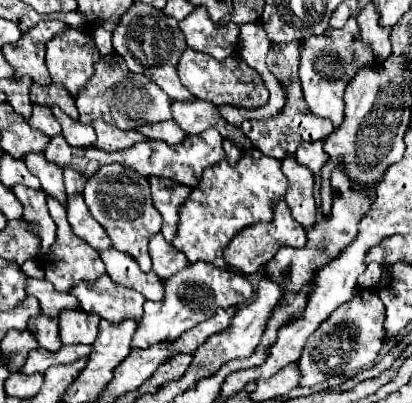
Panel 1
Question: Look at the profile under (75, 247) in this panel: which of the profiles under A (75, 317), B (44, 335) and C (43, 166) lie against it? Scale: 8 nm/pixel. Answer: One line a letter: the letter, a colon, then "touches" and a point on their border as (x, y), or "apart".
A: apart
B: apart
C: touches (56, 199)

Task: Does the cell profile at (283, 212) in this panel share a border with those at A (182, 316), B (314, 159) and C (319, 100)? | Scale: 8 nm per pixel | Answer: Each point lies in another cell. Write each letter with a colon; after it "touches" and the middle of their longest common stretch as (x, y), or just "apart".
A: touches (235, 271)
B: apart
C: apart

